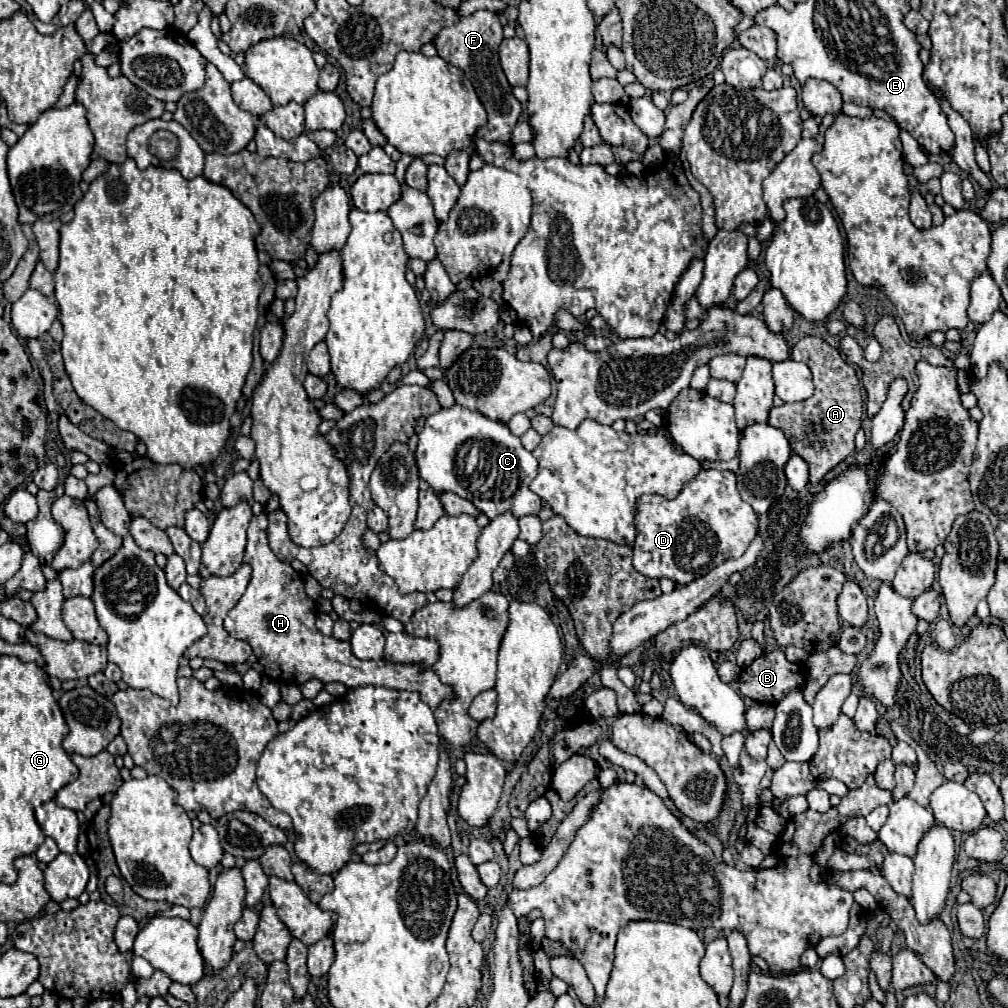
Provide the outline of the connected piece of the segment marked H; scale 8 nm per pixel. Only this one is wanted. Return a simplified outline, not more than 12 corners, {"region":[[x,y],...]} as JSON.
{"region":[[248,528],[250,584],[224,618],[274,682],[452,696],[432,668],[360,660],[314,626],[316,602]]}

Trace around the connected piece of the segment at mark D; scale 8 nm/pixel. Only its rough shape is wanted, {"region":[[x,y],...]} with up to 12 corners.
{"region":[[728,470],[634,506],[634,568],[680,586],[740,558],[758,516]]}

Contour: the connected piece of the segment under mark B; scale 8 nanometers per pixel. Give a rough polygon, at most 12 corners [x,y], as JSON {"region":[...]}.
{"region":[[764,652],[740,674],[740,692],[776,704],[804,688],[804,666]]}

